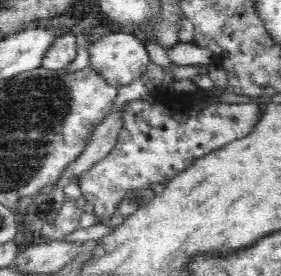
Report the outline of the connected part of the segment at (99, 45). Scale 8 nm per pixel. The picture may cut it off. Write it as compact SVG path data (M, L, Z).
M125 30L100 36L87 48L90 54L90 57L88 57L88 65L106 84L116 90L122 86L134 83L136 79L140 79L148 63L150 63L148 49L146 49L144 43L142 43L134 33L129 33Z

